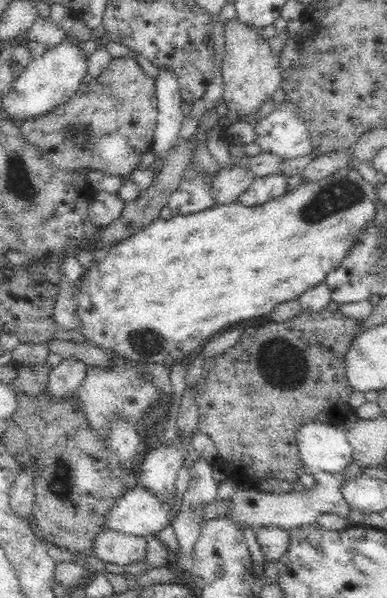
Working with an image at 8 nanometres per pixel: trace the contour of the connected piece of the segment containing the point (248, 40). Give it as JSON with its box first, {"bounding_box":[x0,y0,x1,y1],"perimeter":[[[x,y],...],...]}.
{"bounding_box":[222,18,281,119],"perimeter":[[[237,18],[224,22],[225,52],[222,60],[224,91],[222,100],[227,102],[231,118],[240,119],[259,111],[261,104],[280,87],[281,67],[271,51],[267,38],[259,37],[258,30],[241,23]]]}

